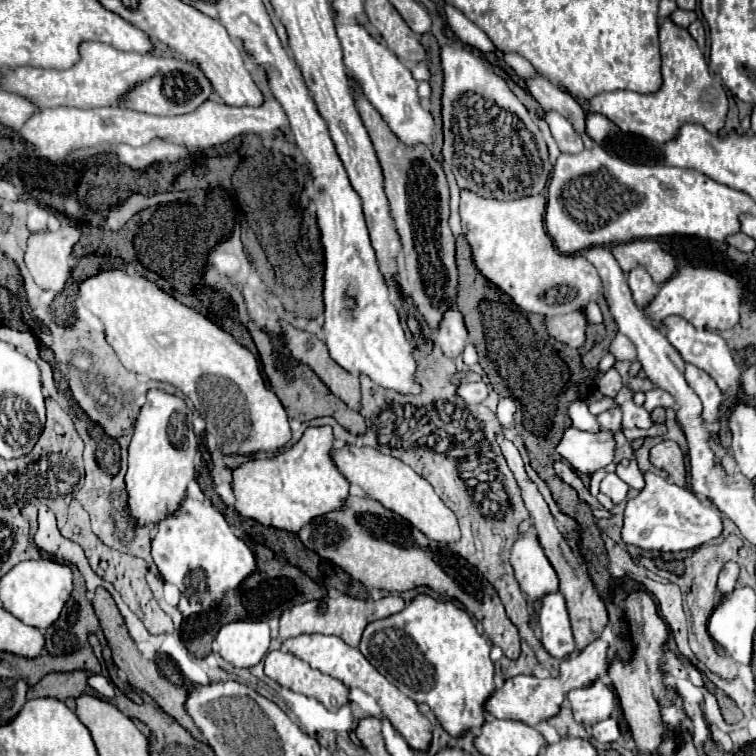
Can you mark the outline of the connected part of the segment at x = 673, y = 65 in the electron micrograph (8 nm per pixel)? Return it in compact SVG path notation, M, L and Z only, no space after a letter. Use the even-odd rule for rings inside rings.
M666 18L660 24L660 52L662 52L664 84L658 92L636 94L636 92L616 90L616 92L600 94L590 100L592 110L610 118L622 132L638 134L660 144L676 140L684 124L700 124L708 132L718 134L724 128L728 98L726 98L724 86L714 84L706 58L700 52L694 38L688 34L688 30L674 26L670 18Z

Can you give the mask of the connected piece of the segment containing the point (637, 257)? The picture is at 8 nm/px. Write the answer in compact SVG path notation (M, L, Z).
M632 240L624 244L610 246L610 252L618 258L618 264L624 272L642 264L656 284L664 284L676 272L676 260L672 254L664 252L658 240Z

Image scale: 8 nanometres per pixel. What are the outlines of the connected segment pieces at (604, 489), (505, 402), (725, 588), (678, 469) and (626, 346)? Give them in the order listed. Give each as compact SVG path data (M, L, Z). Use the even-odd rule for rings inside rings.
M608 472L602 482L600 482L600 492L606 494L608 498L612 498L612 502L620 504L624 498L626 498L626 492L628 492L628 484L622 482L616 472Z
M500 398L498 402L498 408L496 408L496 416L502 424L502 428L508 428L514 420L514 412L516 412L516 400L514 398Z
M726 562L718 574L717 588L722 594L731 593L738 584L740 566L736 562Z
M662 440L662 444L656 444L650 450L650 462L668 474L668 478L676 486L686 486L686 466L684 466L684 454L680 458L680 446L672 440Z
M616 334L616 338L612 340L610 344L610 354L614 354L614 358L618 362L632 362L636 358L636 350L634 350L634 344L624 336L624 334Z

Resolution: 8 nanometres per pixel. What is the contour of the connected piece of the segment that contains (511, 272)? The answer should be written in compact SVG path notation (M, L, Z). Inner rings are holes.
M470 190L460 192L462 232L472 246L474 264L498 288L502 288L524 312L558 316L584 308L602 290L594 266L580 254L560 254L544 228L546 196L528 196L500 202L480 198Z

